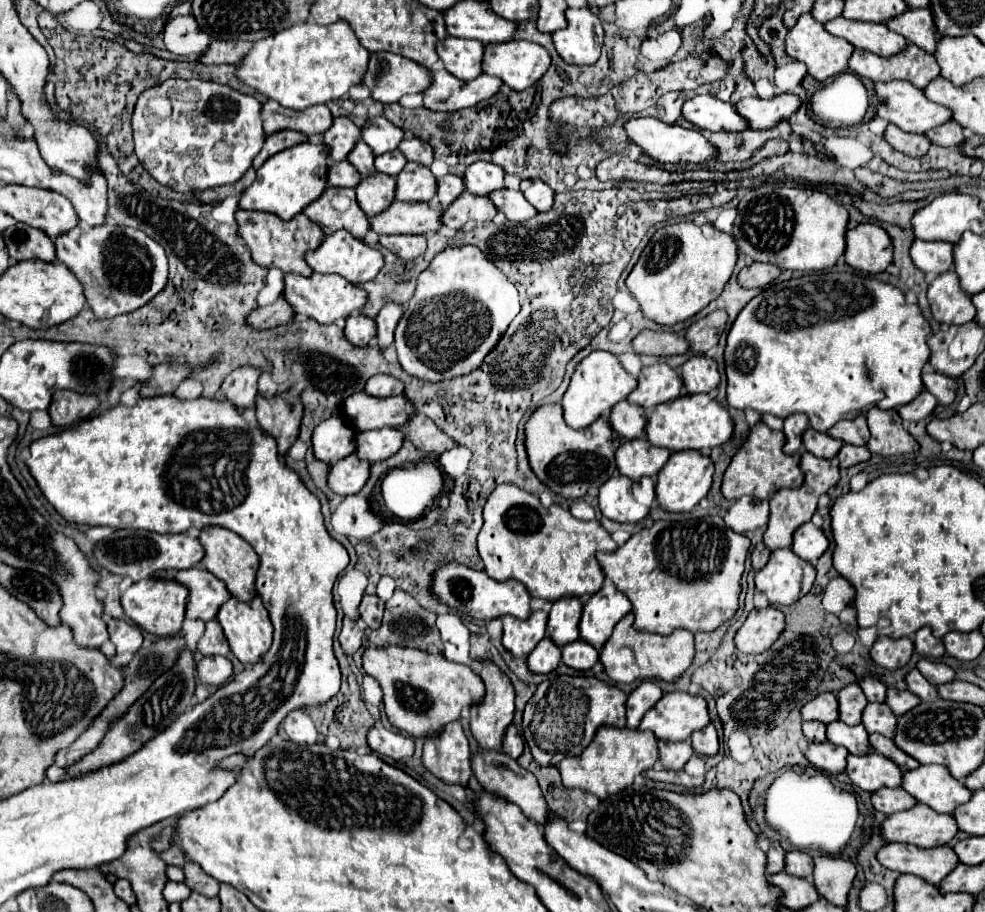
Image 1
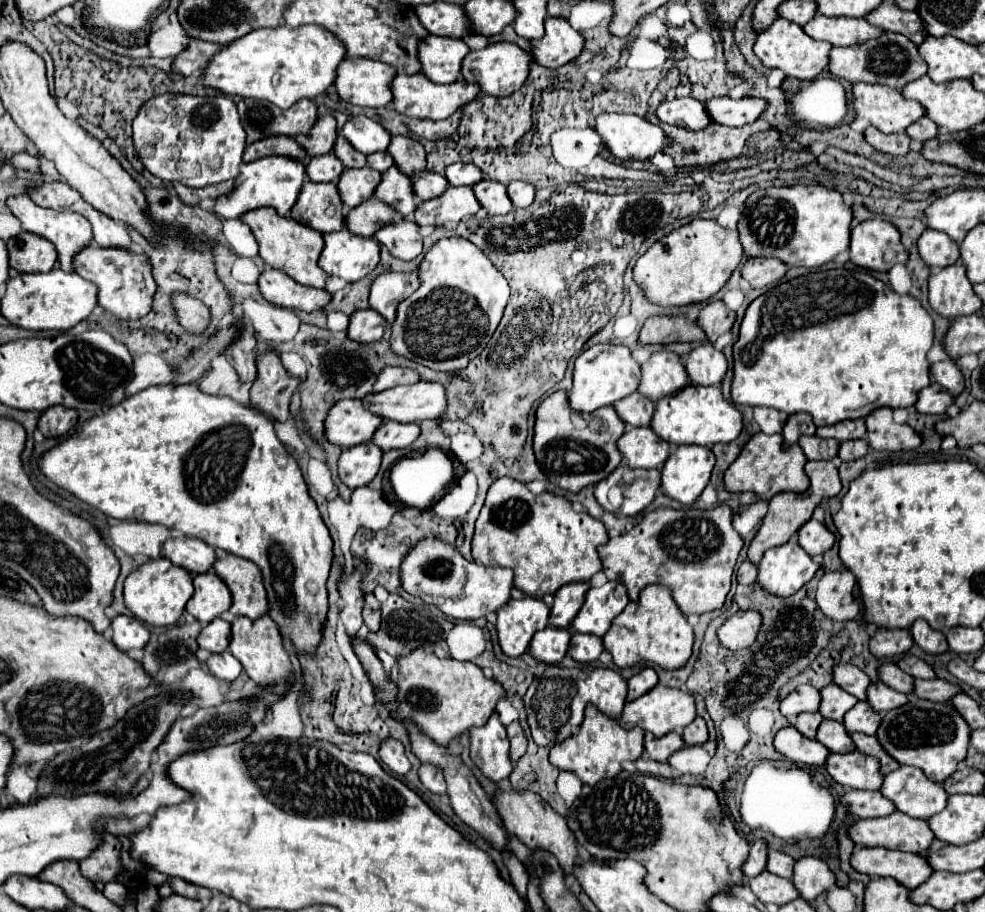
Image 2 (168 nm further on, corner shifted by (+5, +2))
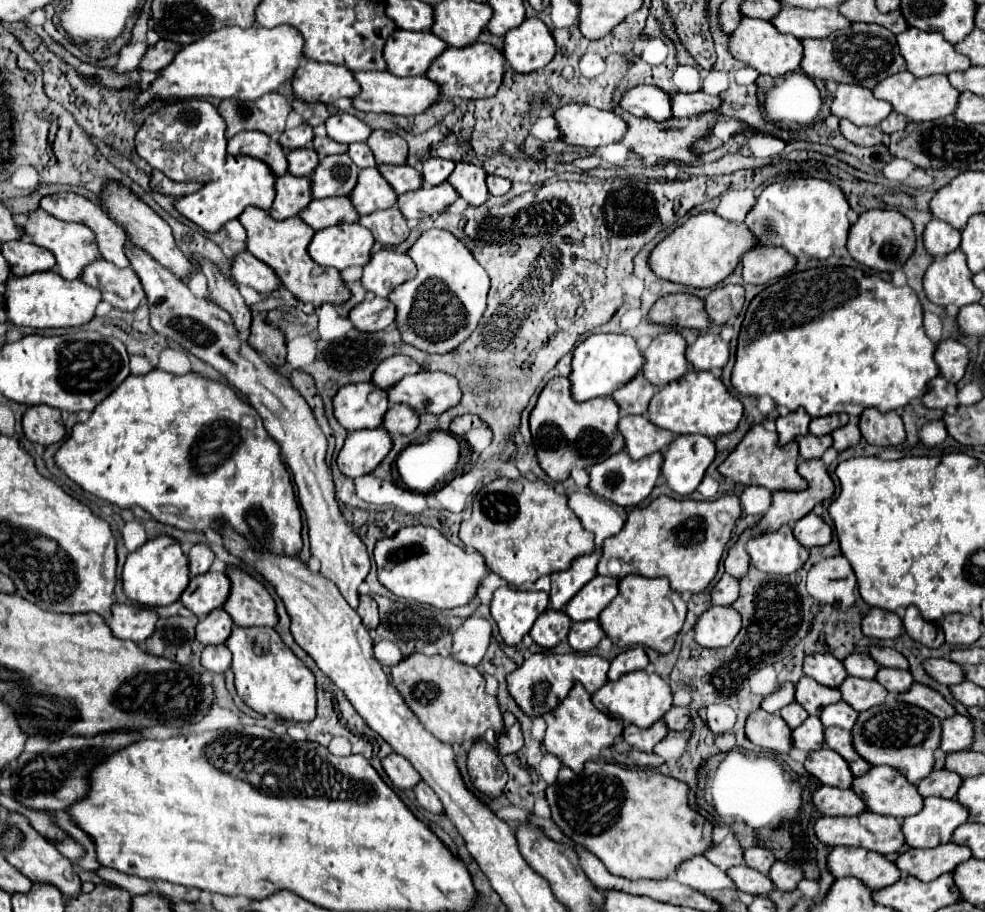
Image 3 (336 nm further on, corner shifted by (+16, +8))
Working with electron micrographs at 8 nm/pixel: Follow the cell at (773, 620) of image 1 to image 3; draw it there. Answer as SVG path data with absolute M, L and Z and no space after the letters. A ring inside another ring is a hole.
M732 606L708 608L694 624L694 640L704 648L728 646L740 632L740 614Z

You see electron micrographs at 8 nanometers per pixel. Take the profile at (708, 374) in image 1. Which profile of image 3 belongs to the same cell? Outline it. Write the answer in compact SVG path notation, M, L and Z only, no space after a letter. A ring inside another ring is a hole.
M702 334L692 346L688 346L686 358L696 370L720 372L730 358L730 344L718 334Z

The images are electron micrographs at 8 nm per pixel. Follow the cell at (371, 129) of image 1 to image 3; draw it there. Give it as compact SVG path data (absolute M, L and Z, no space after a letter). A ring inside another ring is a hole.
M332 114L326 122L326 132L332 140L336 142L344 142L344 144L352 144L352 142L366 142L368 136L372 134L370 126L366 126L362 120L358 120L352 114Z

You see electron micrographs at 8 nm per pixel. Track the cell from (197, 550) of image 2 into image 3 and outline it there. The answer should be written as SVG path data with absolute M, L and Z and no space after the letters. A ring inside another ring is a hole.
M196 544L190 548L188 552L190 556L190 574L192 576L198 576L198 574L204 574L210 570L212 562L214 562L214 552L204 546L204 544Z

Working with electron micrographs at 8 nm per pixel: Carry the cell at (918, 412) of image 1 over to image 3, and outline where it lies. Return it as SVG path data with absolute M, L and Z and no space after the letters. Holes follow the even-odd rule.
M936 376L930 384L930 392L924 394L922 398L922 404L928 406L928 408L940 408L940 410L954 410L958 406L958 400L956 400L956 384L948 382L944 376Z

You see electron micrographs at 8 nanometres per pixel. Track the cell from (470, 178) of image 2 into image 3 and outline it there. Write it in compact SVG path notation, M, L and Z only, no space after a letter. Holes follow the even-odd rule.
M428 158L422 162L422 180L430 186L438 186L446 182L446 178L452 174L454 162L444 158Z

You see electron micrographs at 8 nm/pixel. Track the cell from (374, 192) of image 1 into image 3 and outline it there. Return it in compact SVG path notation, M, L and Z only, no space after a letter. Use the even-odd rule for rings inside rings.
M348 154L326 156L320 160L316 170L310 176L312 196L330 198L330 196L348 196L356 186L358 168L352 164Z

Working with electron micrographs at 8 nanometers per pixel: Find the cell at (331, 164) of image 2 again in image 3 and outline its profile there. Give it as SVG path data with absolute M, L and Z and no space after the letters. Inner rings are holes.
M314 148L288 150L286 160L288 160L288 172L292 176L302 176L302 178L310 176L318 166L318 154L314 152Z

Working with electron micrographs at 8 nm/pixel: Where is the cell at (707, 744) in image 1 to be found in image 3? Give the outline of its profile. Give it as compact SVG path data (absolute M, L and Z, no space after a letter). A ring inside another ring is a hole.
M672 706L666 714L664 714L664 722L670 730L684 730L686 724L690 722L690 710L686 706Z

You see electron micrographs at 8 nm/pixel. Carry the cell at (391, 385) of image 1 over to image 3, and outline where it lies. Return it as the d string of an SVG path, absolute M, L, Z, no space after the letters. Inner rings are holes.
M390 356L388 360L384 360L374 376L372 376L372 382L378 386L378 388L392 388L394 384L398 384L406 374L418 374L422 372L422 366L410 358L410 356Z

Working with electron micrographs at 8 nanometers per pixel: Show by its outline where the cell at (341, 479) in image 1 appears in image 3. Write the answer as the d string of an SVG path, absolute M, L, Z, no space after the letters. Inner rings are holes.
M384 428L350 432L338 454L338 468L350 478L370 474L392 450L392 438Z

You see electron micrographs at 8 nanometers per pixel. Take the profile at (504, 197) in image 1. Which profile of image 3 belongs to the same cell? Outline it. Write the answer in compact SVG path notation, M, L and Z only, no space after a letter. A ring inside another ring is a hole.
M456 162L454 172L448 182L454 186L458 196L462 196L470 206L480 206L488 200L488 188L484 186L486 172L480 166L468 162Z

